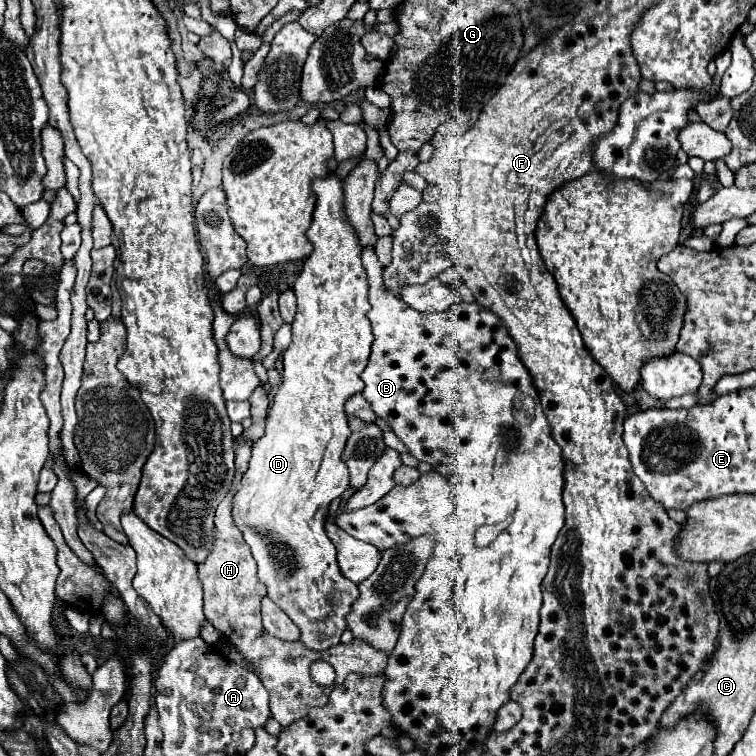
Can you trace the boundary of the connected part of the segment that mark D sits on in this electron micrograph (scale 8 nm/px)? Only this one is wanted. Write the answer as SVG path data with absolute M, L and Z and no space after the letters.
M328 172L326 178L316 178L312 182L312 190L316 190L318 196L314 220L306 232L312 242L312 254L306 258L292 286L298 298L298 312L292 322L294 338L284 352L282 384L268 410L266 434L252 446L250 466L232 508L234 524L252 548L254 560L258 562L258 578L266 584L268 598L272 598L272 602L300 628L300 642L310 650L328 650L340 644L340 634L346 630L346 614L354 598L358 598L358 586L342 576L336 562L336 546L324 530L328 504L342 496L350 484L348 468L342 462L342 452L350 436L344 402L348 396L364 390L360 374L368 362L372 344L370 320L366 318L370 310L368 276L360 262L362 246L344 212L342 182L344 180L336 172Z

